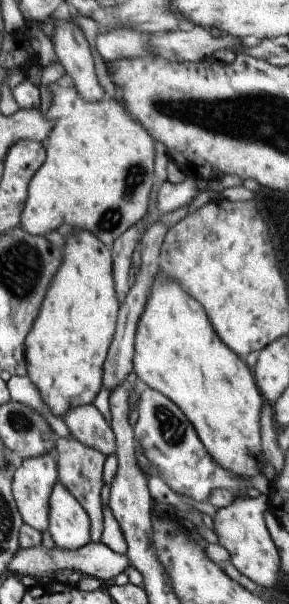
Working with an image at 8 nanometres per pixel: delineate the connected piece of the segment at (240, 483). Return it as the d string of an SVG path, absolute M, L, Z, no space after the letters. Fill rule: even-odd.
M147 388L138 396L137 420L133 424L133 436L136 444L141 446L145 458L151 466L155 466L161 482L170 490L183 498L203 502L209 498L213 489L227 489L234 493L242 493L247 488L253 488L261 494L267 495L269 481L263 474L251 478L237 478L233 472L217 466L211 456L207 456L205 448L197 440L191 424L169 398L160 392Z

